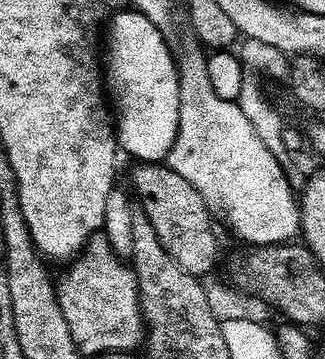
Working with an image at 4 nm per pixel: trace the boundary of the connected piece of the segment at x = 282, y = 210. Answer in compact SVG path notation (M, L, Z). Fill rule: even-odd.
M191 45L180 53L178 57L178 70L180 72L180 128L178 137L168 154L167 162L186 181L194 185L194 189L204 191L204 175L208 175L210 203L217 212L225 211L228 214L228 223L245 239L245 244L253 247L274 247L287 244L301 234L300 230L300 204L298 195L292 192L288 184L288 175L280 167L273 153L266 149L262 138L254 125L250 123L246 114L240 108L239 102L223 100L215 92L211 84L209 56L199 46Z

